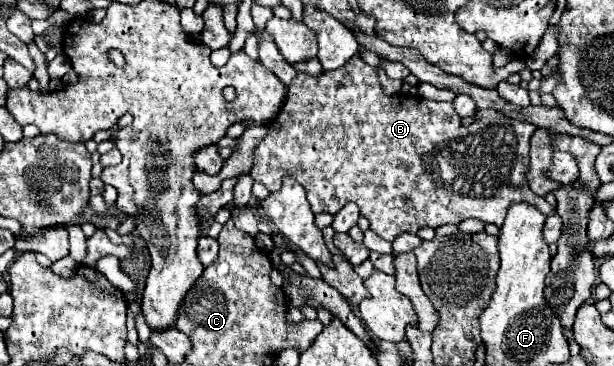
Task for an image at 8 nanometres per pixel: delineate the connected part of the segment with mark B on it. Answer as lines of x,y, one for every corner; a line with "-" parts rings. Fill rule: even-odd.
360,55
352,57
352,61
348,61
344,67
336,69
336,71
324,71
320,77
312,77
306,73
298,73
298,77
294,79
292,87
288,85
288,93
284,99
284,105
280,109
280,113
266,125
268,133
266,137
254,147
254,159
252,159
252,169
250,169
250,177
254,181
260,181
266,185
268,191
278,191
282,185
282,177
284,175
292,175
308,193
308,201
312,205
314,213
326,211
326,213
336,213
340,211
346,203
354,201
362,215
370,221
372,231
376,231
382,239
386,241
394,241
400,233
418,233
422,227
440,227
446,223
458,223
464,221
468,217
476,217
484,223
494,223
494,225
502,225
508,205
516,203
516,201
532,201
532,205
536,205
542,213
552,213
552,205
544,199
538,197
536,193
532,193
528,179
526,179
526,171
528,171
528,151
530,151
530,135
534,133
536,125
532,123
524,123
524,121
516,121
512,117
506,117
502,113
496,111
486,111
486,117
476,117
476,121
470,127
462,127
460,117
456,115
452,103
438,103
438,101
430,101
424,97
412,97
412,95
384,95
380,85
378,85
378,75
376,69
366,65

